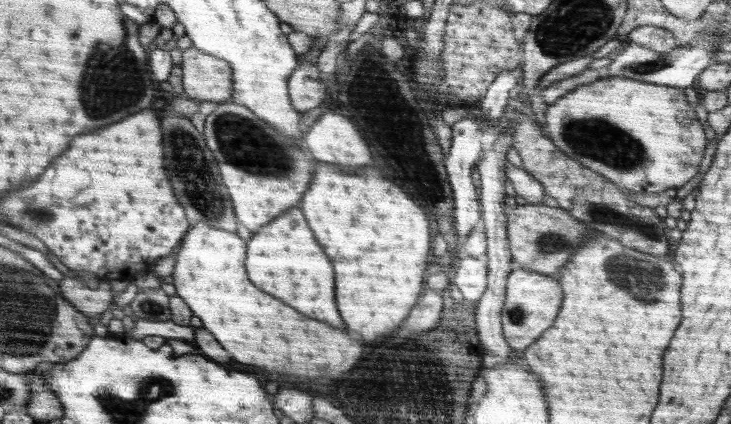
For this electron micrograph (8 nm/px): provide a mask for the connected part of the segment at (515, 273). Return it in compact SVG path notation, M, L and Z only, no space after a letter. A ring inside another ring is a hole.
M514 267L506 282L506 298L501 312L501 326L506 342L516 350L523 351L548 330L558 316L562 304L562 286L550 275L538 274L534 270L522 270Z

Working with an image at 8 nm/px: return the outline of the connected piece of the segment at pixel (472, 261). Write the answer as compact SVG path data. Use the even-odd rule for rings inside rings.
M463 254L456 264L453 284L460 289L464 299L476 303L486 290L488 271L484 258Z

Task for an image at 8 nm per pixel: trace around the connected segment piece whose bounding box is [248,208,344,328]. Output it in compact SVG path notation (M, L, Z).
M300 208L288 210L288 214L276 218L272 226L264 226L264 230L258 230L248 240L248 274L252 274L252 282L256 282L260 290L284 298L288 306L296 306L296 310L308 314L308 318L344 328L334 300L334 272L330 260L310 232Z

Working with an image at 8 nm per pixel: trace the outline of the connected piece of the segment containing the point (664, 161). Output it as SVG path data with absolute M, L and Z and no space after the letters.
M622 76L602 77L560 95L556 102L546 109L544 127L551 142L559 147L563 154L589 170L612 178L612 183L618 184L630 193L652 194L684 186L700 170L700 162L706 150L704 128L696 120L694 108L688 104L683 88L652 84Z

